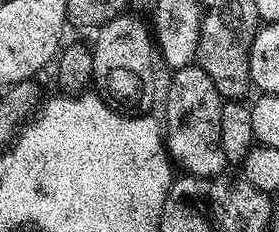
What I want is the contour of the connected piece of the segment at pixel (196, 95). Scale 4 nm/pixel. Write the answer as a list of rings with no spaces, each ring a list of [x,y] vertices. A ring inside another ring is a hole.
[[[197,63],[173,70],[170,88],[165,92],[166,121],[164,117],[164,140],[169,156],[179,165],[179,170],[192,177],[216,177],[227,168],[228,162],[224,155],[224,147],[220,143],[220,111],[222,110],[223,94],[218,92],[216,83]]]

